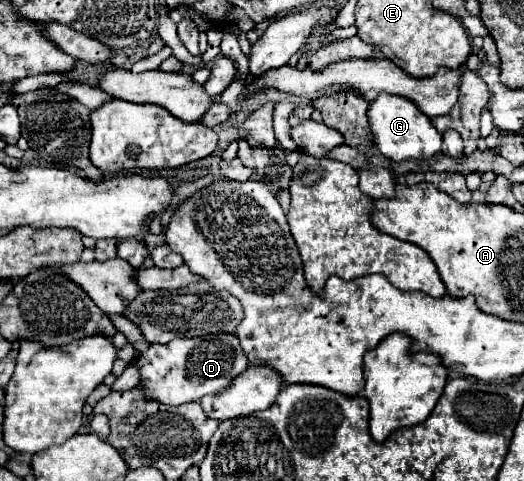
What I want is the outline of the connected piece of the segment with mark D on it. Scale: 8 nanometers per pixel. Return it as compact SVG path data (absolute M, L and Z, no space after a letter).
M207 334L201 338L175 338L169 344L151 344L135 362L141 368L141 382L147 388L147 396L175 406L223 390L249 364L235 334Z

